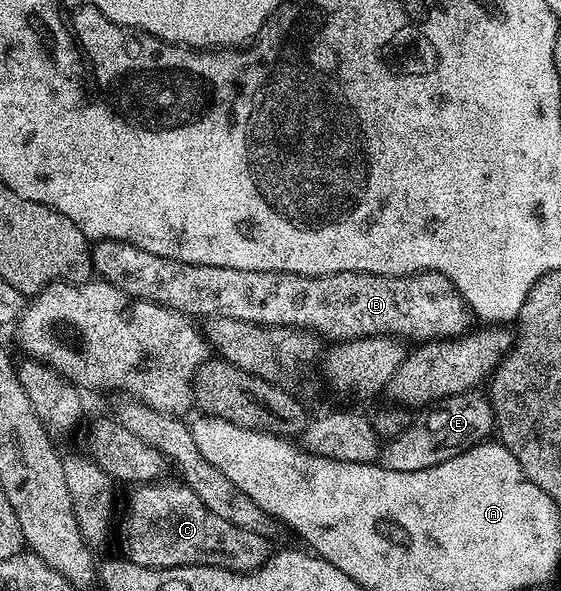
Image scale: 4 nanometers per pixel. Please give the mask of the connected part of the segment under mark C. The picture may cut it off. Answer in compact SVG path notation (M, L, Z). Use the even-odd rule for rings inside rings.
M147 482L137 484L131 489L133 491L128 496L128 501L124 504L124 521L120 524L120 544L124 547L123 555L127 559L138 562L138 566L146 566L147 568L181 568L182 566L190 566L197 564L198 566L214 566L215 568L225 568L231 572L253 572L256 568L268 561L270 555L270 542L268 536L259 536L250 530L242 530L242 526L233 526L231 522L222 522L222 518L218 518L218 514L210 514L210 510L206 510L206 506L202 506L202 501L198 498L198 494L194 494L194 490L187 488L183 482L175 482L176 484L164 484L165 482Z

